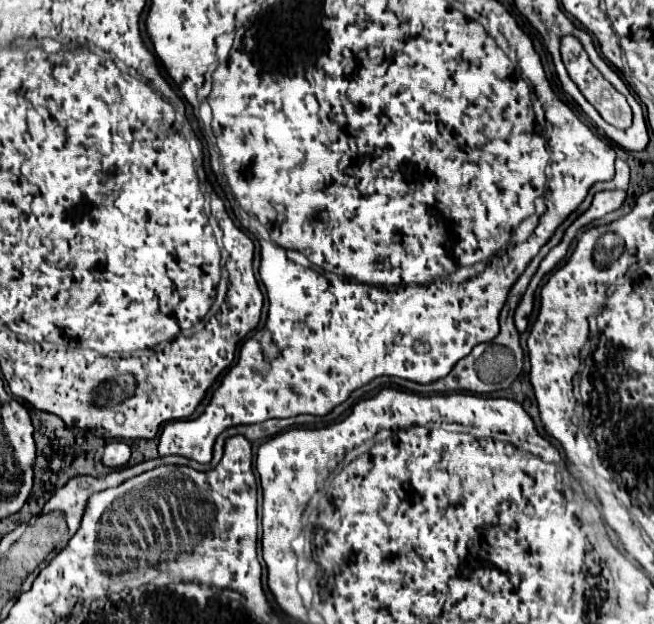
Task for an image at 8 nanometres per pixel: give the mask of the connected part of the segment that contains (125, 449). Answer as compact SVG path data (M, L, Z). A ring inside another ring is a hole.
M112 441L110 445L104 447L104 453L100 457L100 461L110 467L110 469L120 469L128 463L130 459L130 447L122 441Z

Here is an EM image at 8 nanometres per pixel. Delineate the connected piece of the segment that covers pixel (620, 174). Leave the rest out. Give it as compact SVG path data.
M616 159L616 175L612 181L600 181L596 185L592 185L592 189L588 191L588 195L592 197L598 191L604 189L628 189L628 181L630 181L630 169L622 159Z

